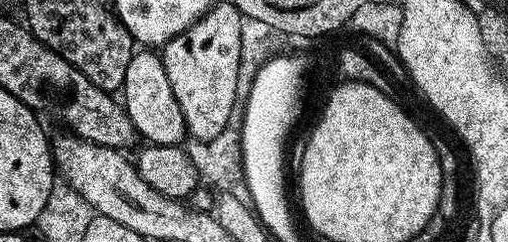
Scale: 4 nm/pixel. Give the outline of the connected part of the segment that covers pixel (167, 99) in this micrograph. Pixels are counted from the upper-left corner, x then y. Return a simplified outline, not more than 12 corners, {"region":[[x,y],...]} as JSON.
{"region":[[135,51],[120,89],[135,133],[181,145],[180,104],[162,57]]}

